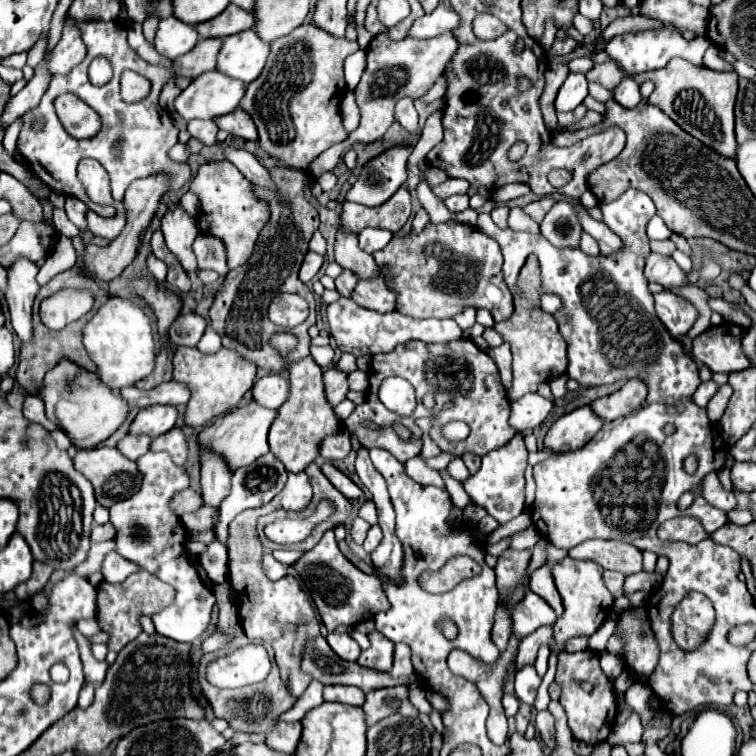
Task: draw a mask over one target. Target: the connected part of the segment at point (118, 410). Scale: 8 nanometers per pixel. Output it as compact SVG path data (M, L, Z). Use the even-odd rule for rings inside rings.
M62 361L46 373L42 401L46 403L46 417L50 421L56 419L58 427L78 449L92 449L106 441L124 423L130 409L118 393L98 379L96 373L88 373L70 361Z

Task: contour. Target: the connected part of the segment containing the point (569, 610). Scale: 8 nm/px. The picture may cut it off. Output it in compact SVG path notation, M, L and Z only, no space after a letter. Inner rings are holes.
M570 557L562 559L558 565L552 567L556 587L558 587L562 601L564 601L564 613L554 623L554 653L556 655L564 651L566 639L580 637L580 635L590 637L610 615L612 605L614 605L614 597L604 585L602 571L604 569L598 567L598 563L594 563L594 561L576 561Z

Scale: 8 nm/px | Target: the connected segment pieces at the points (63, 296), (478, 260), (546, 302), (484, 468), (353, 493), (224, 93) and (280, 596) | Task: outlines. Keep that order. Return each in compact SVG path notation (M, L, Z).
M62 289L42 301L40 317L48 329L64 329L68 323L80 319L86 311L90 311L92 303L94 299L88 291Z
M446 221L446 223L428 223L420 235L406 235L406 237L392 237L390 243L372 255L378 265L388 267L390 271L390 285L398 295L396 311L414 319L446 319L458 315L458 311L466 307L474 309L488 309L494 317L494 321L504 321L512 315L514 305L512 305L512 293L508 291L504 277L502 277L502 253L500 247L494 239L484 235L472 225L466 223L456 223L456 221Z
M546 293L542 295L542 309L548 313L556 313L562 307L562 299L554 293Z
M515 436L503 447L492 450L481 459L480 471L466 479L462 485L466 493L502 525L514 519L524 509L524 469L528 464L528 451L523 437Z
M324 463L324 465L322 465L322 473L328 477L328 481L330 481L344 497L348 497L348 499L358 499L358 497L362 497L360 487L358 487L350 477L346 477L340 469L336 469L332 463Z
M218 71L202 73L176 97L174 107L186 121L214 119L232 113L244 97L246 83L220 75Z
M288 473L286 487L264 507L242 511L234 517L234 521L228 525L228 583L232 587L234 605L238 609L240 625L244 633L250 639L262 639L268 641L276 653L276 663L280 667L282 681L290 689L294 697L300 697L306 687L310 685L312 677L302 673L300 661L302 661L302 647L306 647L306 639L314 639L314 635L320 635L320 621L318 615L308 599L308 593L300 587L298 579L294 575L286 575L280 581L270 581L266 573L262 571L262 543L258 533L254 533L256 521L262 515L268 515L268 511L284 509L284 511L304 511L310 505L312 499L312 487L306 477L306 473Z

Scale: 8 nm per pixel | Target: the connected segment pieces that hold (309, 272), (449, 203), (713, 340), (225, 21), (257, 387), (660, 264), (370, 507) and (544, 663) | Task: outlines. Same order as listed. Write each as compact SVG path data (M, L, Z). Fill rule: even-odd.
M308 251L306 253L306 259L304 259L302 267L300 267L300 273L298 273L298 277L302 279L302 283L308 283L318 273L318 269L322 267L322 263L324 263L324 257L322 255Z
M452 195L452 197L446 199L444 203L446 203L446 207L448 207L450 211L460 213L460 211L464 211L464 209L468 207L468 195Z
M734 323L712 325L694 339L692 357L718 373L745 369L749 360L742 350L741 341L744 334L745 330Z
M230 3L230 7L226 7L226 11L222 11L222 15L216 15L214 19L206 21L206 23L198 23L194 25L194 29L198 31L198 35L202 39L206 37L228 37L228 35L236 35L248 29L254 29L256 21L254 15L250 11L240 9L238 5Z
M266 375L256 379L252 391L252 399L262 407L278 409L288 399L288 381L282 375Z
M650 253L648 267L646 267L644 275L648 281L660 283L666 289L680 289L680 287L688 285L686 275L680 271L680 267L674 263L674 259L664 257L664 255L656 255L656 253Z
M368 499L368 501L358 509L358 515L360 515L362 519L366 519L370 525L374 525L374 523L376 523L376 507L374 507L374 501Z
M542 645L540 649L538 649L538 655L536 655L536 671L538 671L538 675L540 677L544 677L546 675L546 669L548 669L548 657L550 657L550 649L546 647L546 645Z

